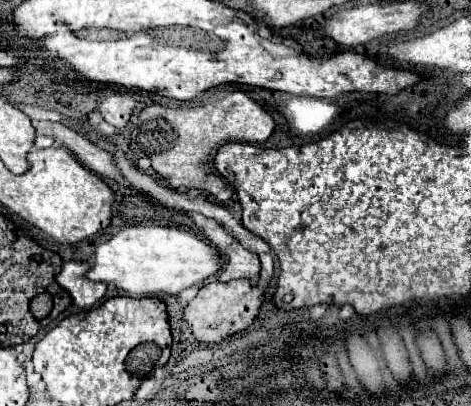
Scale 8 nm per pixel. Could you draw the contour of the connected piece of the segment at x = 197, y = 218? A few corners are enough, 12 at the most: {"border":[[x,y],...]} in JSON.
{"border":[[185,212],[225,256],[219,282],[259,282],[259,256],[215,220]]}

